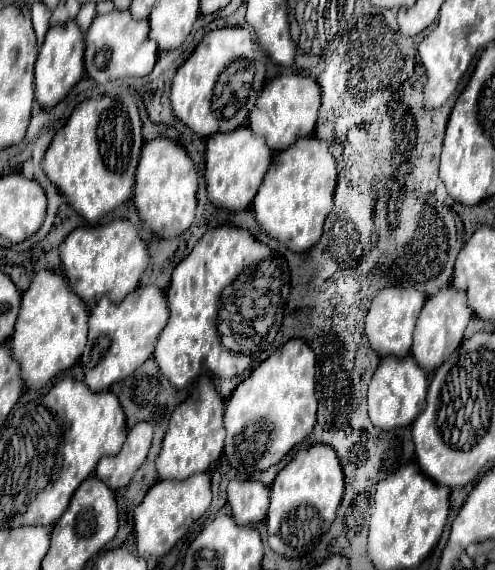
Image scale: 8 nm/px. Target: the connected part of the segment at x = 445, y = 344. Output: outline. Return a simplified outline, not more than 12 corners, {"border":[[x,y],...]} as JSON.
{"border":[[448,287],[420,311],[414,361],[434,373],[458,349],[470,319]]}

